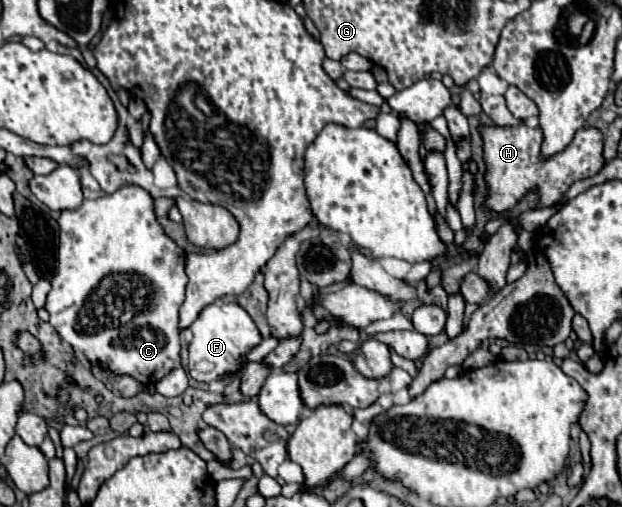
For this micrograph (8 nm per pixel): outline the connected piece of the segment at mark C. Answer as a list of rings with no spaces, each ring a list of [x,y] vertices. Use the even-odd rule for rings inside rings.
[[[122,186],[108,196],[84,200],[74,212],[64,210],[58,218],[58,226],[58,272],[52,278],[52,290],[46,300],[52,328],[60,334],[62,342],[78,350],[90,364],[106,368],[116,376],[128,374],[146,386],[156,384],[162,376],[180,366],[178,308],[184,302],[188,278],[184,274],[186,252],[166,236],[156,220],[154,198],[140,186]],[[142,278],[148,284],[146,296],[142,292]]]

